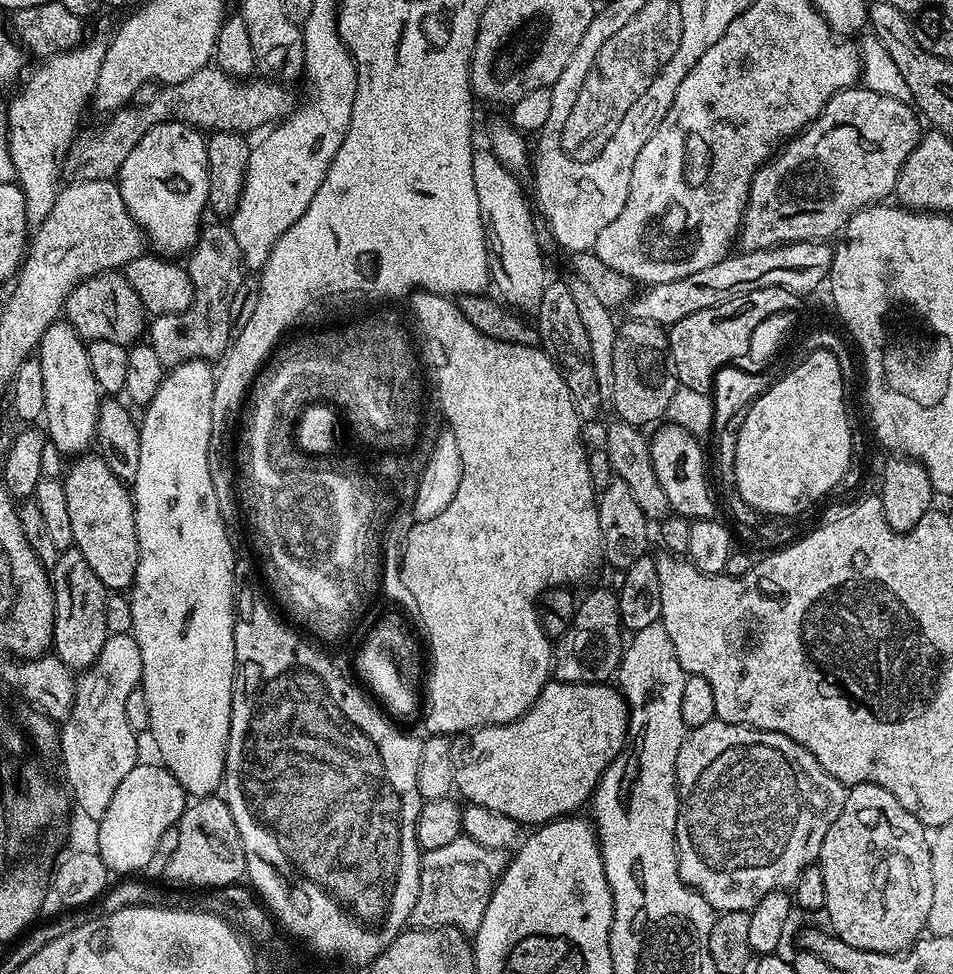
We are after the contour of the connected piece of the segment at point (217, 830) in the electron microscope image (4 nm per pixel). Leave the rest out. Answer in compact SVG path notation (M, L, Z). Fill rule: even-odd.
M219 795L202 796L193 799L180 815L180 837L178 850L163 861L164 876L173 880L173 885L188 890L225 888L245 879L244 851L238 838L238 826L230 814L230 806Z

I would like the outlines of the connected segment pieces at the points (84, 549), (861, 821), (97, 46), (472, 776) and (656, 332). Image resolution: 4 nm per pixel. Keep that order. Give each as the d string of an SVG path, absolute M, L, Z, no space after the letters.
M80 454L69 464L72 465L69 468L67 465L62 479L66 490L66 507L70 510L70 527L74 530L72 543L80 551L82 558L86 558L86 562L90 562L90 570L94 570L94 574L98 574L105 589L131 589L138 570L140 551L136 533L136 506L132 503L129 485L117 478L114 470L110 470L110 466L106 466L106 462L99 454Z
M854 784L847 789L842 814L838 814L838 818L834 818L830 830L826 830L826 838L822 842L818 867L822 872L825 883L823 911L826 915L828 914L828 920L832 923L830 925L831 931L838 938L842 938L842 942L850 942L850 946L858 946L858 950L874 950L882 954L890 954L891 952L906 952L917 940L921 939L930 918L930 905L934 903L932 849L929 837L926 835L925 825L920 824L918 818L914 818L914 814L910 814L910 810L906 810L902 806L902 802L898 802L898 798L894 798L894 794L890 794L890 790L886 790L877 784Z
M91 36L76 48L41 59L37 63L40 65L19 81L20 89L13 94L12 101L6 104L10 158L16 171L15 179L26 198L26 222L32 230L46 222L46 214L54 210L56 196L61 190L60 155L64 151L65 155L73 145L78 134L76 127L80 124L80 115L96 95L98 70L102 70L102 58L106 58L108 40Z
M549 682L544 685L540 697L532 703L531 708L523 716L510 724L491 724L485 728L477 728L471 733L468 744L468 757L456 769L456 788L465 796L468 804L486 806L486 810L498 810L498 814L506 814L506 818L514 818L521 826L539 826L549 824L552 820L558 820L561 816L571 816L581 811L580 807L591 801L597 784L604 777L605 770L612 765L614 758L623 750L628 742L628 704L624 700L624 694L619 687L611 683L603 684L562 684Z
M631 318L625 319L625 324L621 323L616 330L616 341L614 342L613 352L613 392L610 399L610 404L616 407L615 415L619 419L624 420L628 424L635 424L637 426L645 426L644 424L652 424L659 416L663 417L668 411L670 406L670 398L674 398L676 389L678 387L678 381L676 378L676 371L672 369L672 358L668 354L668 334L667 331L659 324L651 324L645 320L634 320Z

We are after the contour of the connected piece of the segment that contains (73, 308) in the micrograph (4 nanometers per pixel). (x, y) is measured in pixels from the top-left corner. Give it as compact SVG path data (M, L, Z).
M116 270L100 272L88 280L82 280L68 296L64 316L85 342L101 340L131 346L146 332L146 313L142 302L138 294L134 294L134 286L130 286L125 276Z

